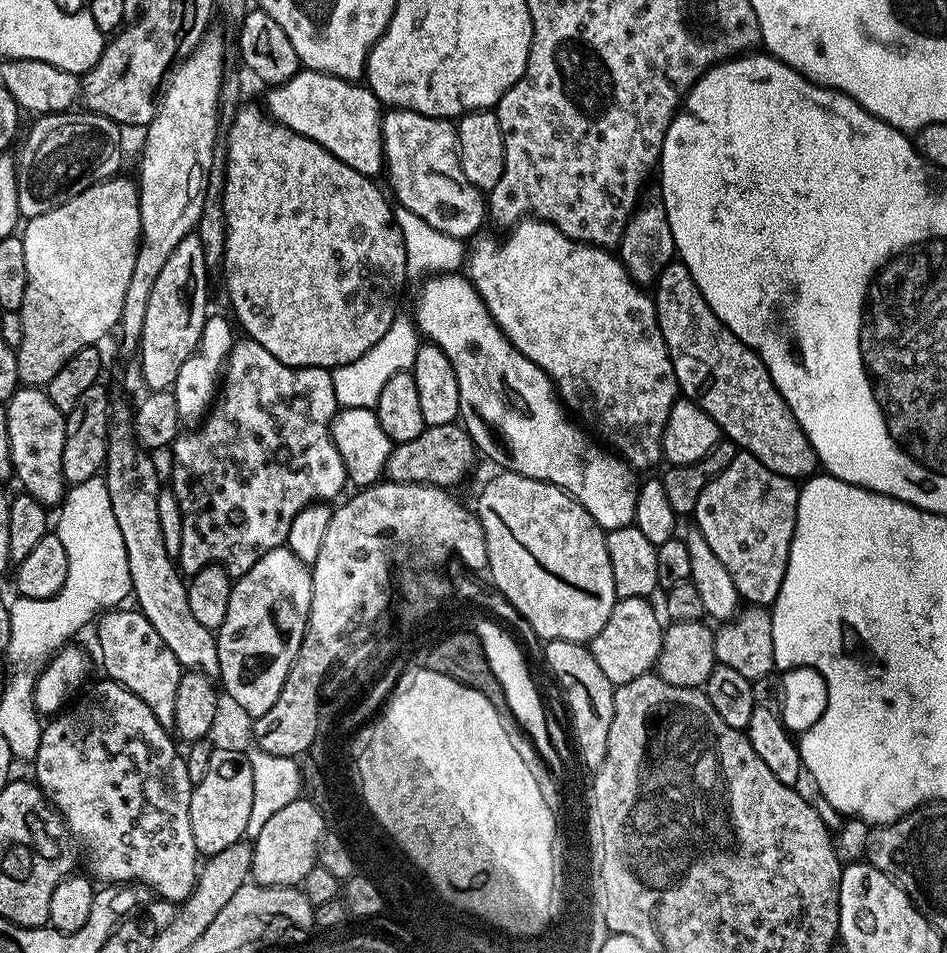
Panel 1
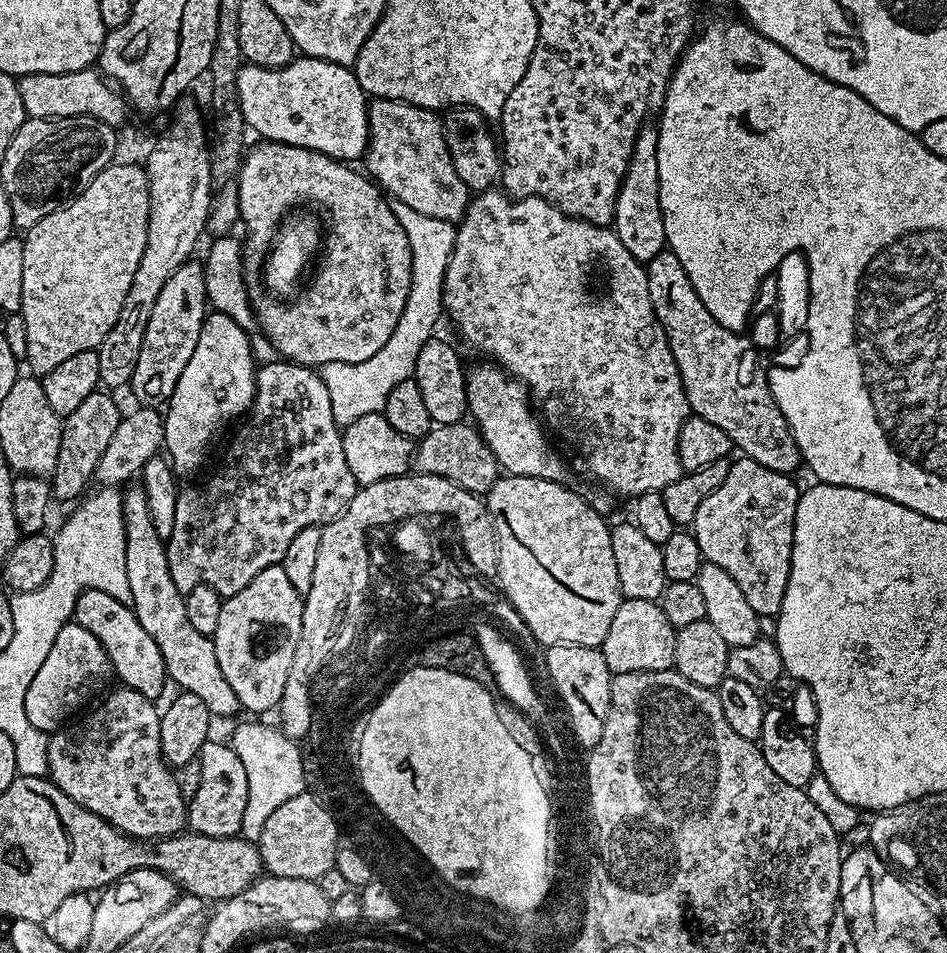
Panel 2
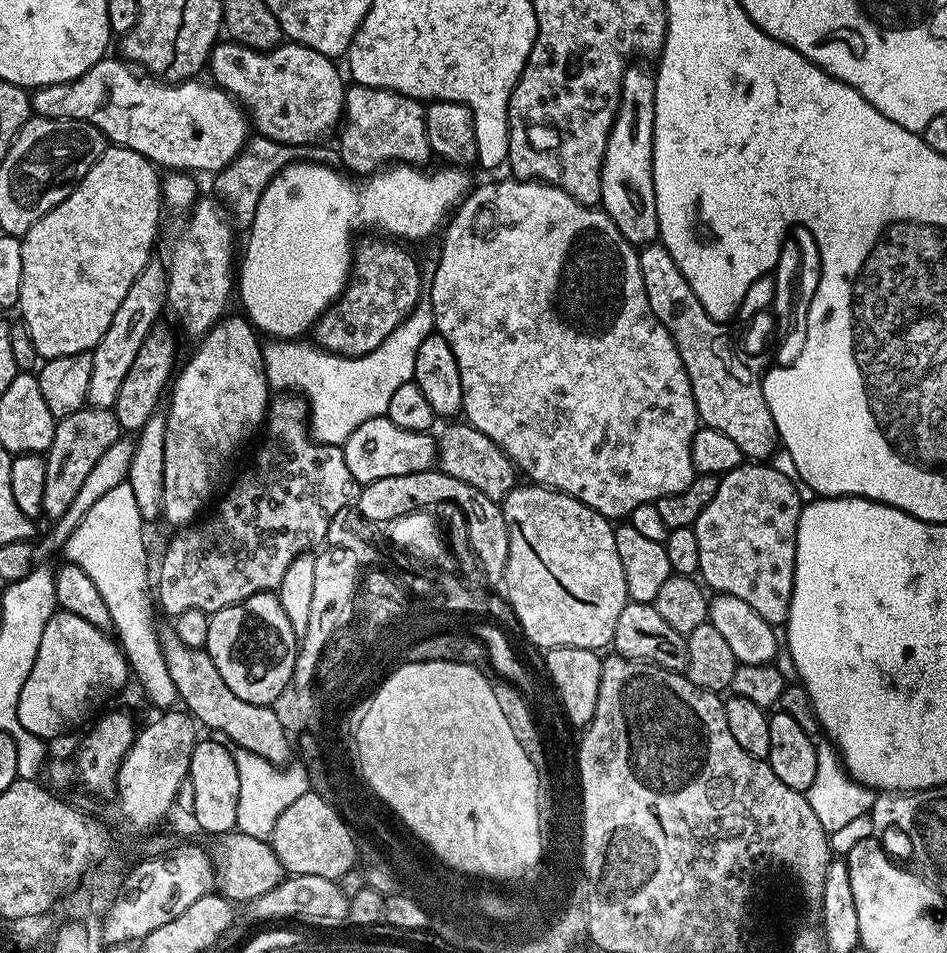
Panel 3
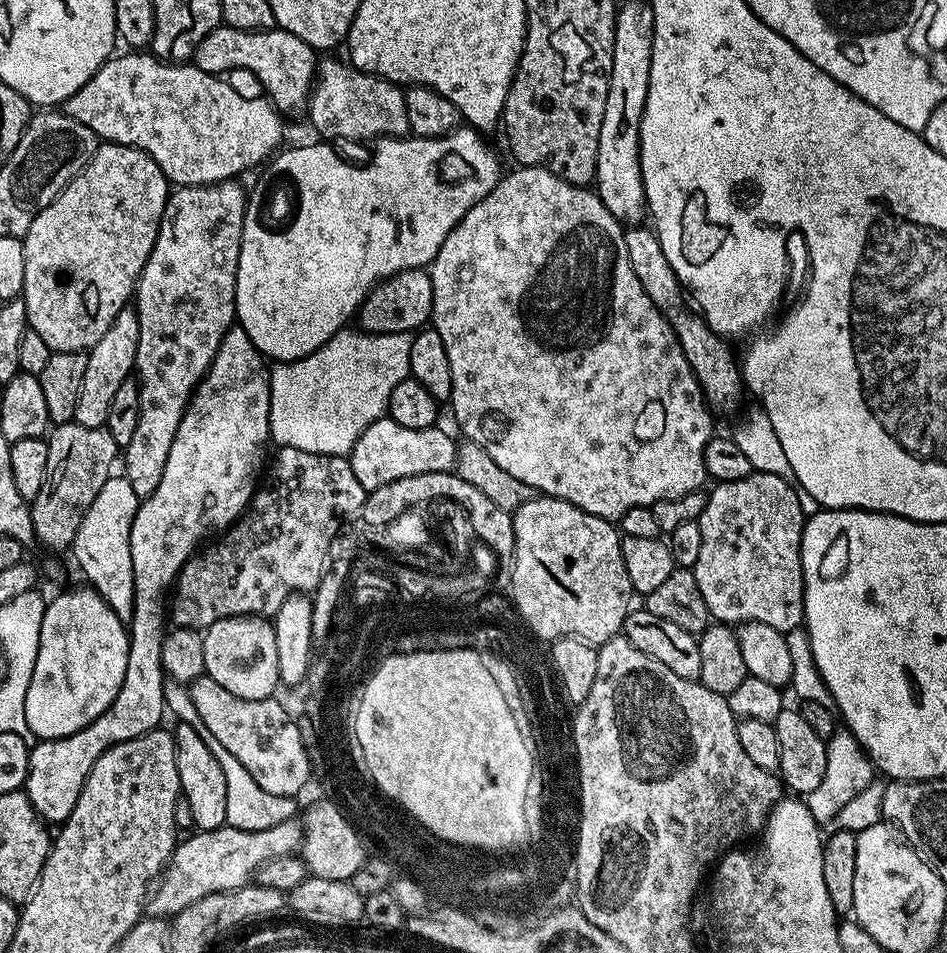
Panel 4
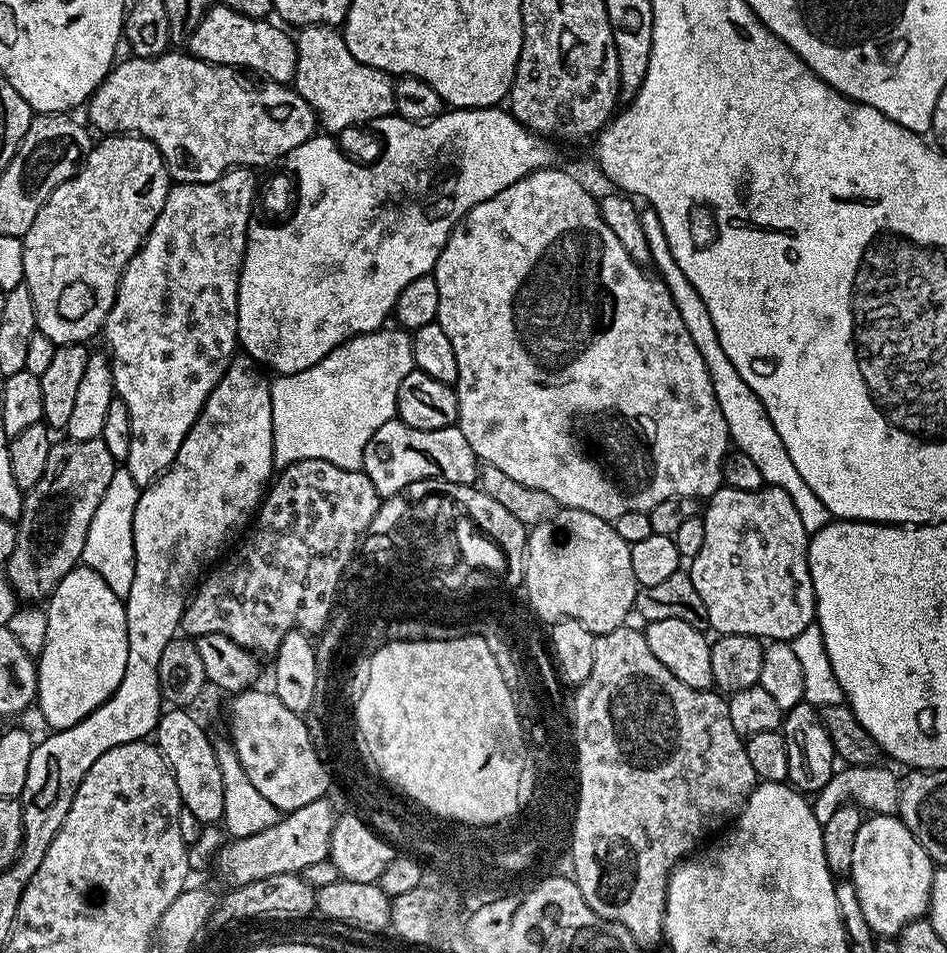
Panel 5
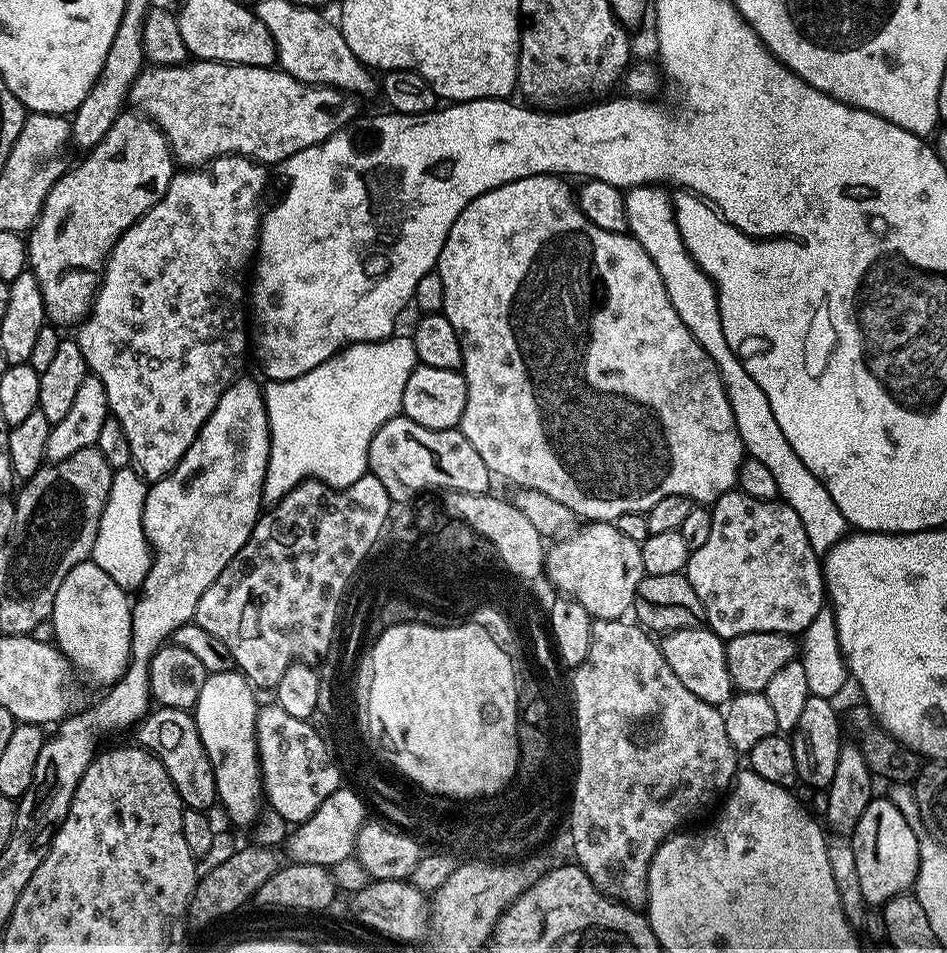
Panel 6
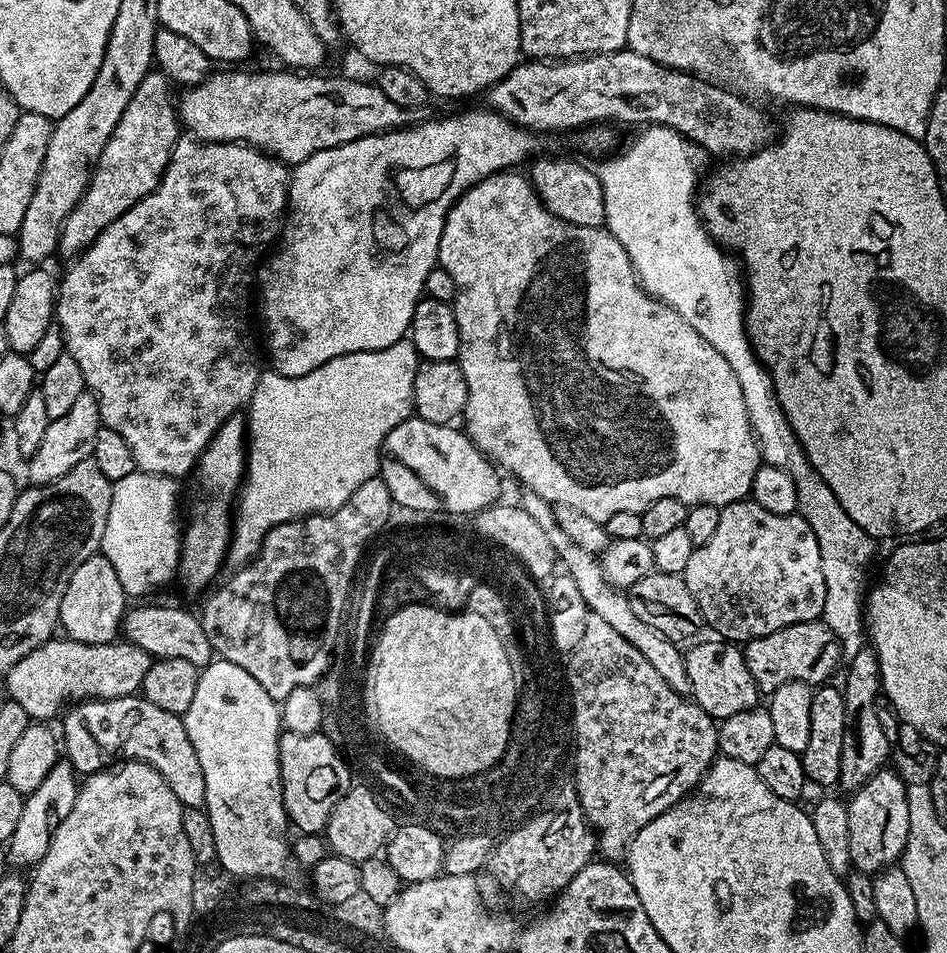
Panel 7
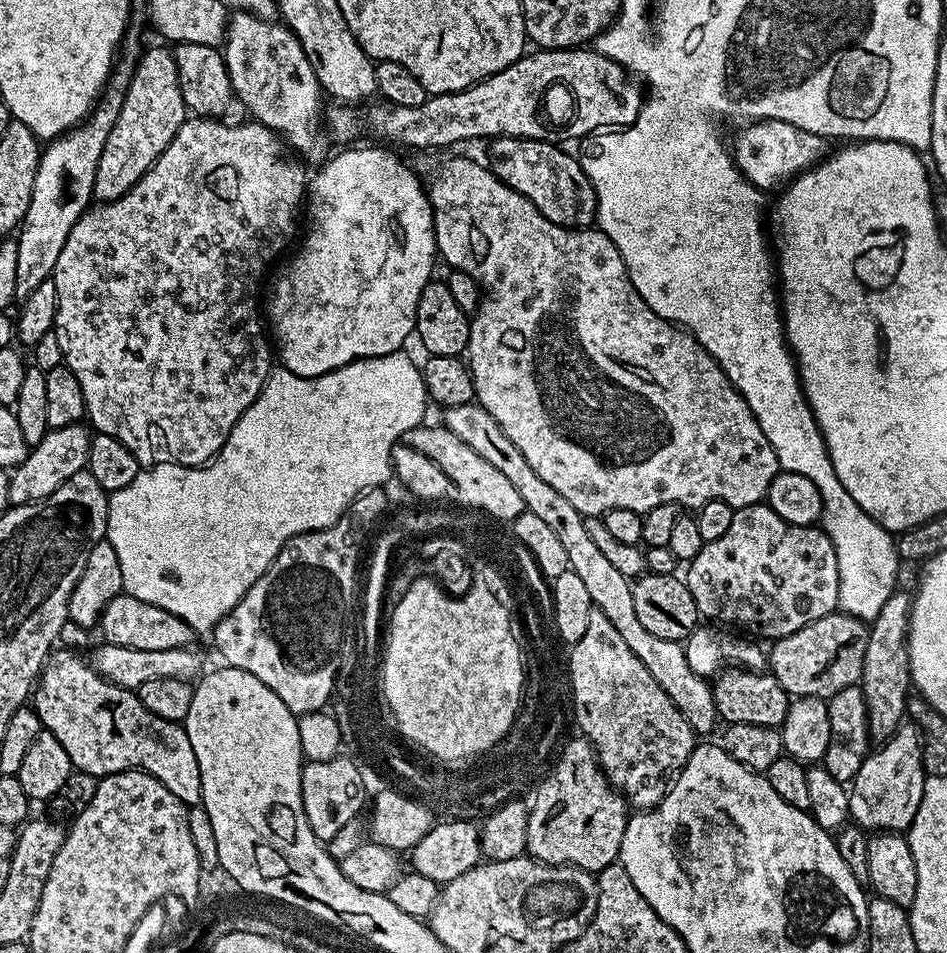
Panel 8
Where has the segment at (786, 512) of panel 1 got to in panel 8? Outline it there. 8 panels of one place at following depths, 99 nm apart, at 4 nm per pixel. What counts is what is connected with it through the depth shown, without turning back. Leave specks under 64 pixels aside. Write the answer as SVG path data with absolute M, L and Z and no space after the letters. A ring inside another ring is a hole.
M764 502L737 508L726 534L705 544L687 568L688 589L705 621L721 620L741 628L741 633L765 636L768 642L794 634L794 630L802 630L802 626L829 616L838 608L838 564L828 535L819 527L794 526L778 518Z

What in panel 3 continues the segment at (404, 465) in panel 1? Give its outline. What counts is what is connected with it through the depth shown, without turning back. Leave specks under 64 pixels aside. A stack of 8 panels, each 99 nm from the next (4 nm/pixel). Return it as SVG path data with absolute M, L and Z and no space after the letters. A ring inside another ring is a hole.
M452 422L444 433L439 433L436 446L436 459L439 471L450 474L450 478L458 478L458 482L466 482L466 486L474 486L474 490L482 490L486 498L497 502L503 501L511 488L517 487L518 469L503 450L486 434L467 422ZM460 423L460 424L456 424Z

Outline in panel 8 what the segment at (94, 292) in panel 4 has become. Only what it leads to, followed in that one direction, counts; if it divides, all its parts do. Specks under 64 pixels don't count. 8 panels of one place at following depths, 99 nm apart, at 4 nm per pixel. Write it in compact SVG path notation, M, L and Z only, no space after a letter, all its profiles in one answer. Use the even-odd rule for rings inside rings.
M145 47L136 63L132 81L125 91L121 113L106 139L106 146L98 162L93 190L95 199L116 200L129 192L144 177L146 170L174 142L178 126L186 119L182 90L178 86L178 70L173 49Z

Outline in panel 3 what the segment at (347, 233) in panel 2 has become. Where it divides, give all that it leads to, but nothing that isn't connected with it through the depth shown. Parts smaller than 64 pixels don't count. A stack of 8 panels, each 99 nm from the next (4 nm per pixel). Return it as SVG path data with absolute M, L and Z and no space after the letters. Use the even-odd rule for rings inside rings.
M372 238L376 240L364 240L355 245L354 255L352 258L352 274L349 279L347 286L344 288L344 293L340 295L339 300L335 304L331 304L329 308L320 315L320 319L316 321L314 325L314 333L316 332L316 337L314 337L315 343L319 347L323 348L326 352L335 352L338 356L361 356L366 354L370 350L374 350L386 337L397 328L399 324L404 321L404 319L410 315L410 313L416 309L417 304L421 303L422 300L422 288L420 292L420 268L416 265L416 260L412 256L408 256L407 247L401 246L399 243L393 242L388 238Z

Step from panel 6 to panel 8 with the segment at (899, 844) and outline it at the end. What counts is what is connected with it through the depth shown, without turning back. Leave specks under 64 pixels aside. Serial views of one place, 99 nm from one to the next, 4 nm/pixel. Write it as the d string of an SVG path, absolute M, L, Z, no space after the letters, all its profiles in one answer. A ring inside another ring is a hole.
M901 726L889 740L879 745L877 752L865 755L858 774L852 779L848 793L849 817L861 829L876 828L880 834L900 834L912 825L918 802L924 793L924 761L922 740L912 728Z

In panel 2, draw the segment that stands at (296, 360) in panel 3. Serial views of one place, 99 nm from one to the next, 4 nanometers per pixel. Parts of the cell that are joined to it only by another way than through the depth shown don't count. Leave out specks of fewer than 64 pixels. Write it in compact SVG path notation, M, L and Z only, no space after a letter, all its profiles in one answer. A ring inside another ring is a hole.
M391 201L394 218L406 230L406 238L410 238L410 258L412 259L412 285L406 306L402 310L402 318L398 318L398 326L394 326L394 334L386 341L386 346L374 354L374 358L366 358L366 362L330 362L319 369L320 377L330 390L330 406L334 412L336 423L347 426L358 418L375 412L383 413L386 398L390 398L390 390L398 386L398 382L409 379L415 373L418 354L427 340L433 339L436 323L442 320L444 307L444 279L446 266L450 262L450 254L454 250L457 225L451 220L430 218L430 214L418 214L418 210L410 210L406 202ZM235 235L215 237L211 241L212 245L208 248L208 257L203 257L204 281L206 282L206 294L208 302L213 312L221 312L226 314L226 318L234 318L234 322L238 322L238 326L242 326L242 330L246 330L248 341L250 342L250 350L252 351L253 360L260 364L270 364L277 359L278 353L270 342L270 338L266 338L266 334L260 331L260 323L256 321L256 314L253 305L248 304L248 292L250 286L244 280L244 253L245 245L235 240Z

